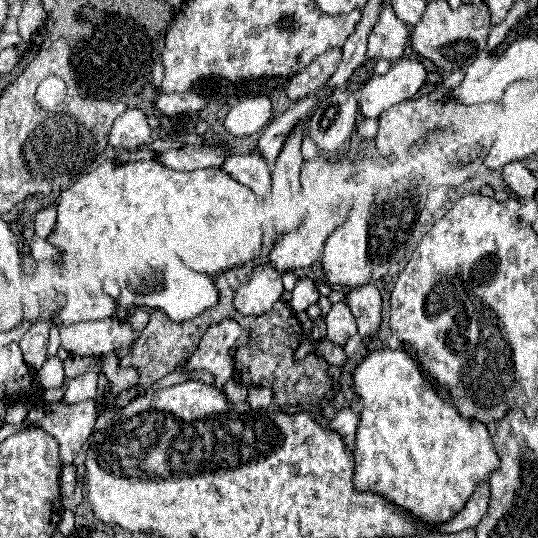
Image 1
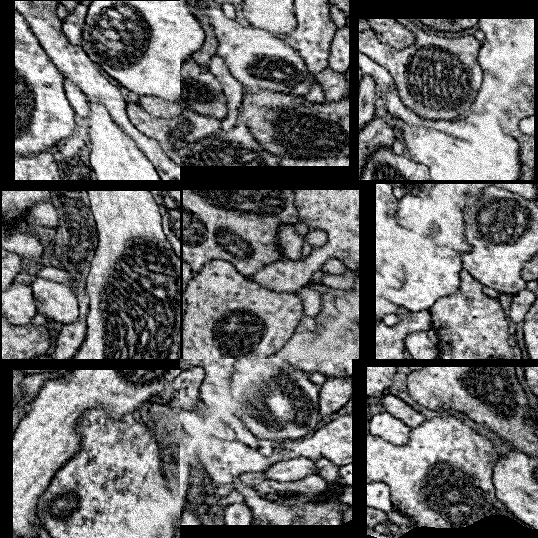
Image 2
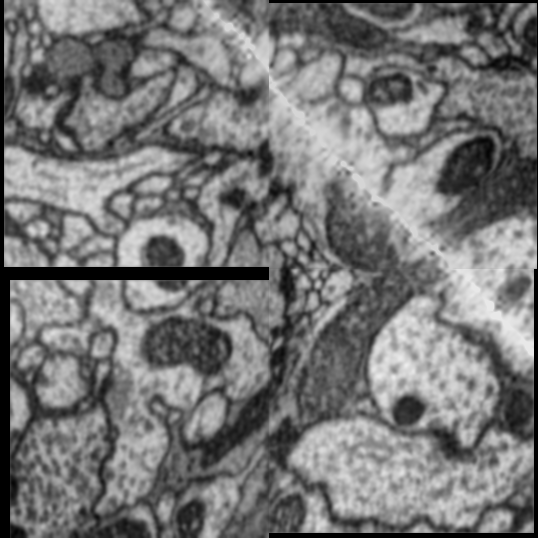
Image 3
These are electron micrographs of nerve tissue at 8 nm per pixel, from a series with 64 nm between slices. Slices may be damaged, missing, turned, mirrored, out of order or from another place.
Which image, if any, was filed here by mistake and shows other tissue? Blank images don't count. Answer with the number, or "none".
2

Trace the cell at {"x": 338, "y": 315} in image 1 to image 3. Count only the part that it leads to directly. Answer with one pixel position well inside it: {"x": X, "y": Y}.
{"x": 340, "y": 282}

